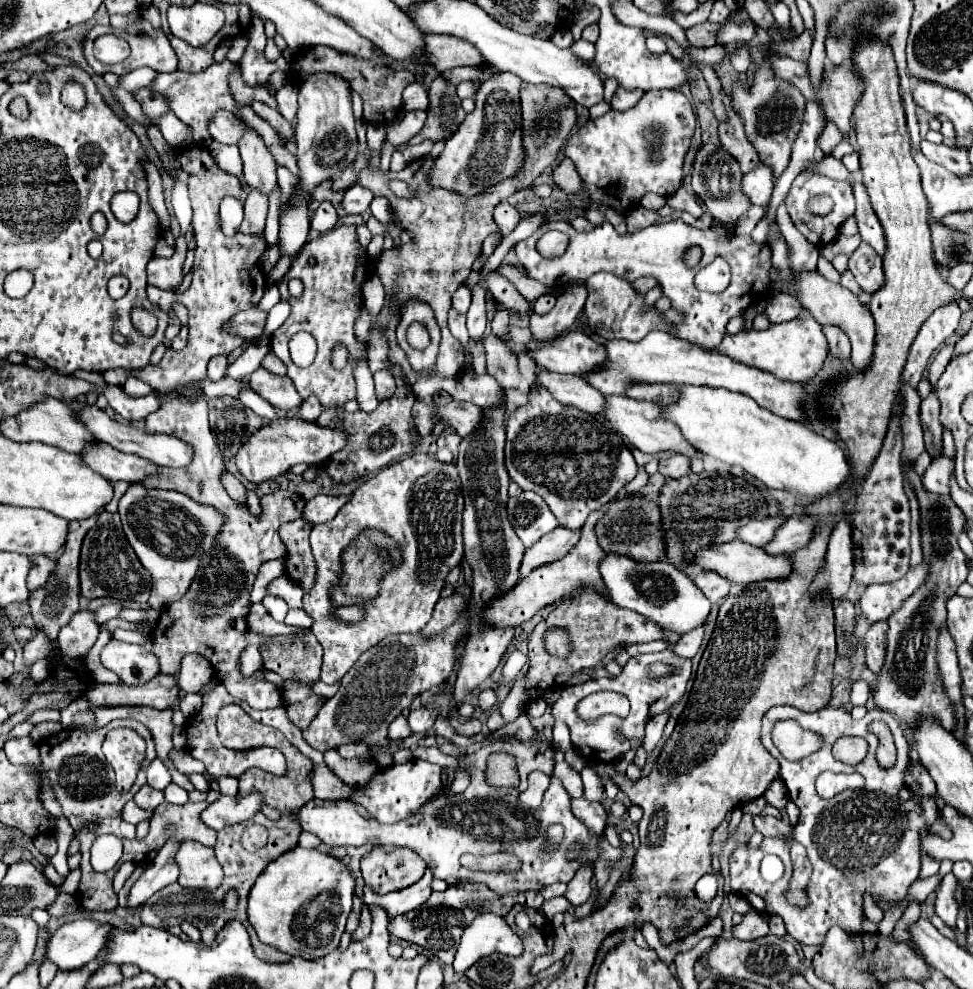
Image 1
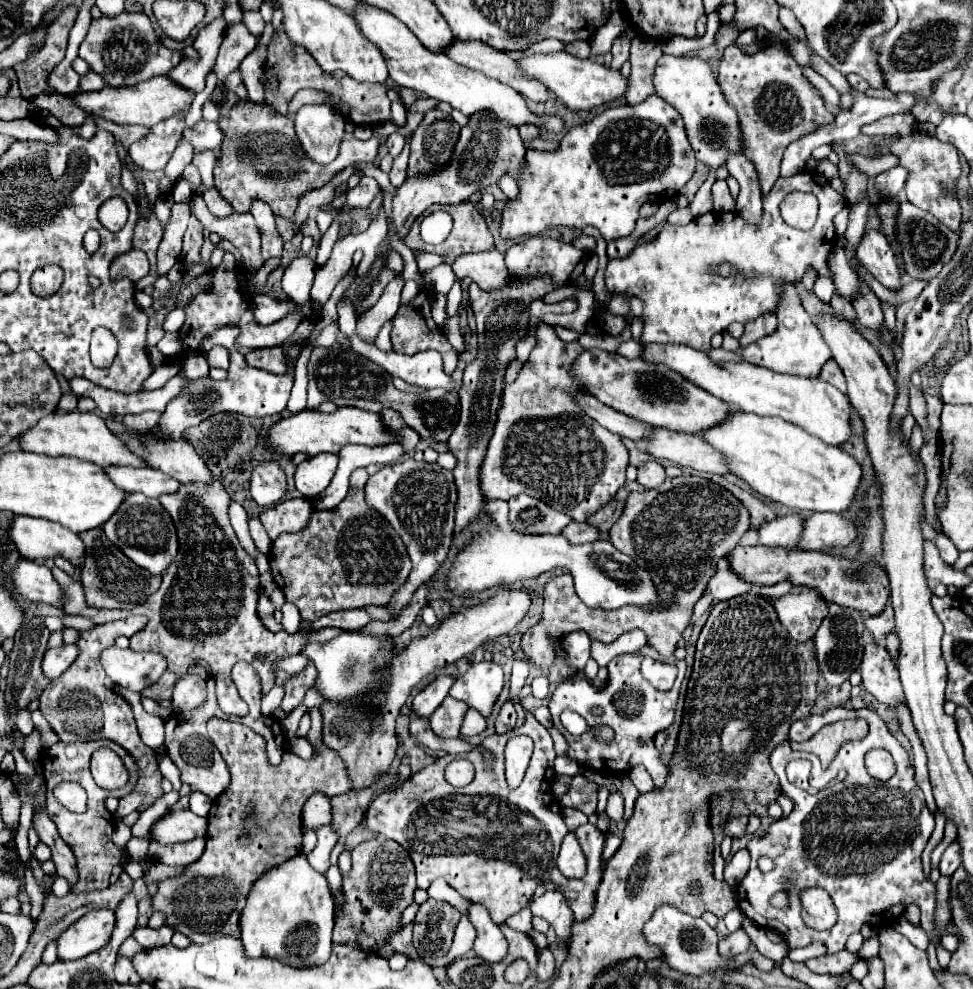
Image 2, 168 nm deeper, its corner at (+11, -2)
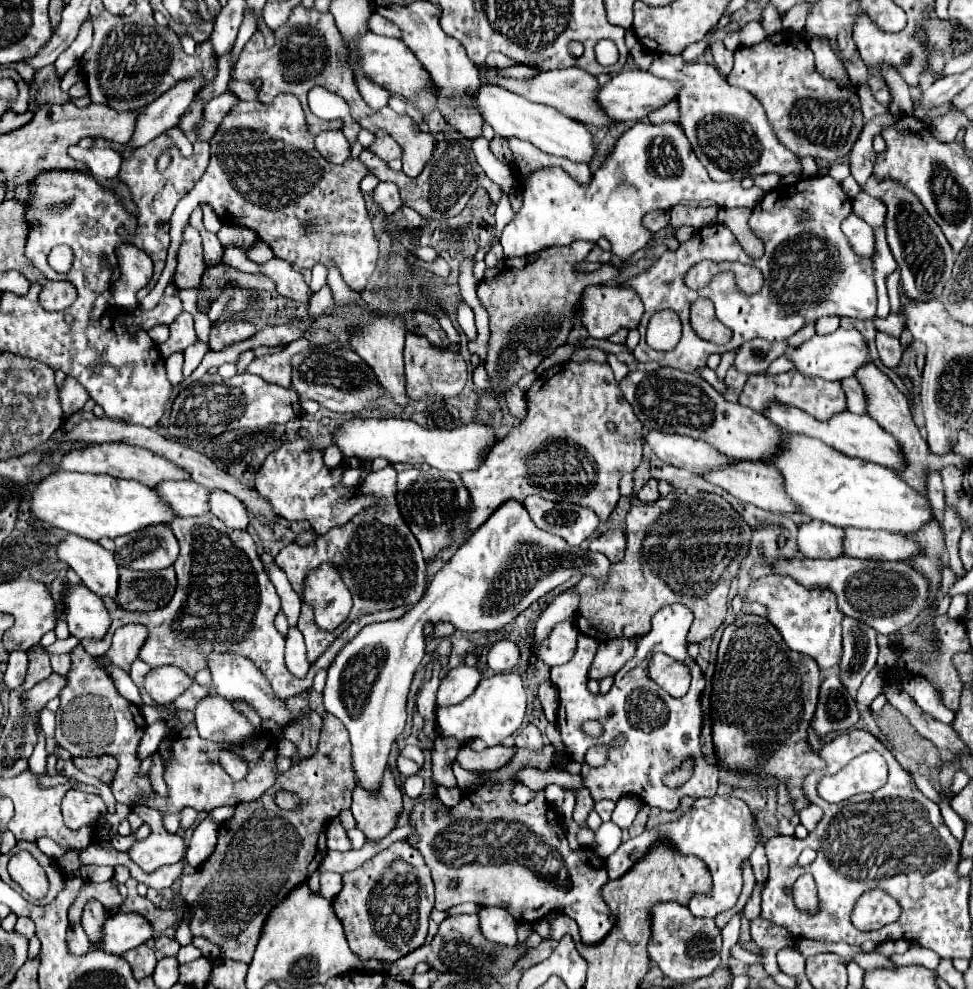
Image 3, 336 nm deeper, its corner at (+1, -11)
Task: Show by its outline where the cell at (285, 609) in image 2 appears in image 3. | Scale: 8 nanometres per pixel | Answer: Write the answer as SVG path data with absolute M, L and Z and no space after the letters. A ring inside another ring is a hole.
M292 626L286 636L286 666L294 676L304 676L310 668L306 658L304 636L296 626Z

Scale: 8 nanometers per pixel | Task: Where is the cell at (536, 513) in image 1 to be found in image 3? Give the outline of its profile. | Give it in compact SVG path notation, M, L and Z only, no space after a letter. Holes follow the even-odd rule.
M530 496L524 500L532 522L550 534L562 536L570 546L580 546L598 528L598 516L568 502L548 502L540 496Z

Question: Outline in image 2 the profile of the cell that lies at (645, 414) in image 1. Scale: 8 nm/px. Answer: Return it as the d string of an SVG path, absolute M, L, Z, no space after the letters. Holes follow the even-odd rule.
M654 429L652 439L644 445L646 445L646 451L656 459L666 459L694 471L716 473L724 479L732 475L728 461L716 449L712 449L710 443L704 443L704 439L698 439L698 435L674 433L668 429Z

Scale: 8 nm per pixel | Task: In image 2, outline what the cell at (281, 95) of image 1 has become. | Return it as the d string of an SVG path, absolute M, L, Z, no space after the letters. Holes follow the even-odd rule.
M266 23L264 33L260 37L258 49L252 51L252 55L248 55L248 59L244 59L244 63L240 63L240 73L244 75L244 83L246 83L246 91L248 91L248 99L254 103L264 103L264 91L260 87L260 79L264 75L264 59L266 59L266 45L274 35L274 27L272 23Z

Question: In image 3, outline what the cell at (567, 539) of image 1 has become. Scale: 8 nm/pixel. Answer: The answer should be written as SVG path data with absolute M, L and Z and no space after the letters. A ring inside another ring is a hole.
M608 530L606 534L592 538L588 544L592 552L602 552L604 556L608 556L610 562L622 560L624 546L626 546L626 536L620 530Z

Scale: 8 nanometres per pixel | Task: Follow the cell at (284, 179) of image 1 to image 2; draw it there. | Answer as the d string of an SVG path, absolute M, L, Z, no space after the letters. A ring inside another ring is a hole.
M308 219L308 221L302 225L302 235L310 235L310 237L314 239L314 245L316 245L316 247L320 245L322 235L320 235L320 229L318 229L318 225L316 225L314 219Z

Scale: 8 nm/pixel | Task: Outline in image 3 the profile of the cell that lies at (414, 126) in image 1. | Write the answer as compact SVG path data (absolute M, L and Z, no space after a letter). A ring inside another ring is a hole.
M290 94L276 96L272 104L262 104L262 102L238 102L238 104L230 110L230 114L224 118L224 122L222 122L222 126L218 128L218 132L212 136L212 140L210 140L210 148L212 148L212 150L210 150L210 164L208 164L208 168L206 168L202 180L198 180L196 186L194 186L194 188L192 188L192 190L190 190L190 192L188 192L188 194L178 202L178 206L176 206L176 210L174 210L174 214L172 214L172 218L170 218L170 238L172 238L172 242L170 242L170 248L168 248L166 268L164 268L160 280L156 282L154 290L152 290L144 300L138 302L144 310L154 308L154 304L158 304L158 300L162 298L166 286L170 284L170 280L172 280L172 276L174 276L174 272L176 272L178 248L180 248L180 244L182 244L180 238L182 238L182 234L184 234L184 228L188 226L188 216L190 216L190 212L192 212L196 206L200 206L200 204L210 204L218 216L230 216L230 224L232 224L232 226L244 226L244 228L254 230L254 232L256 232L264 242L268 242L268 244L272 246L272 250L274 250L274 254L276 254L278 258L288 260L288 262L296 264L298 268L312 268L312 266L318 264L318 262L322 262L322 264L326 264L326 266L332 264L332 262L336 262L336 266L338 266L340 272L342 272L342 278L346 280L346 284L348 284L354 292L362 292L362 290L366 288L368 278L370 278L372 270L376 268L379 257L378 242L376 242L376 238L374 238L372 222L370 222L370 216L368 216L368 212L366 212L364 198L362 198L362 192L360 192L360 180L368 174L368 168L366 168L366 164L360 162L360 158L348 158L344 166L334 166L334 164L330 164L328 160L324 160L324 158L318 154L318 150L314 148L314 136L308 132L306 122L304 122L302 106L300 106L300 102L298 102L294 96L290 96Z

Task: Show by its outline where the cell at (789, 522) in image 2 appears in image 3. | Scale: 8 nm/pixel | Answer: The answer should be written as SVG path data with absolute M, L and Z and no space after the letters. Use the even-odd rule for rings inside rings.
M810 520L798 526L798 554L804 558L836 558L842 554L842 528Z

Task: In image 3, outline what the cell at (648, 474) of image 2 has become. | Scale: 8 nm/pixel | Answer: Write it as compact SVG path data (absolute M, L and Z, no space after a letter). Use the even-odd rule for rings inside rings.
M650 478L650 480L642 486L642 490L638 492L638 498L640 498L644 504L652 504L654 500L658 500L658 498L660 498L658 480L656 480L656 478Z

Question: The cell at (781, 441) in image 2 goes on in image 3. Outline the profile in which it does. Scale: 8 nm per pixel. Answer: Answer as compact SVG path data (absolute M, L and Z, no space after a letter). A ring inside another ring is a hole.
M782 434L782 444L764 460L764 464L780 470L784 492L804 516L838 528L854 526L894 534L912 534L920 528L920 524L932 518L928 500L904 484L894 470L844 456L842 452L828 448L822 440L806 434Z

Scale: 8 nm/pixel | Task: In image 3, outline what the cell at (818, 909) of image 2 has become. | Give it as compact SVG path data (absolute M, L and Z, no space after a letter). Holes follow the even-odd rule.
M810 874L800 876L794 882L792 888L792 898L798 910L808 912L808 914L816 914L818 912L818 898L816 898L816 886L814 886L814 878Z

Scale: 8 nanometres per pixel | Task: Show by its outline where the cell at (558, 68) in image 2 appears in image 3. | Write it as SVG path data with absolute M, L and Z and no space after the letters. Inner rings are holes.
M626 70L626 72L614 74L608 84L598 86L598 90L596 90L596 98L600 102L602 112L614 122L620 122L620 120L638 122L638 120L646 118L650 110L660 108L662 104L666 104L668 100L672 100L676 96L678 96L678 84L656 78L654 74L644 72L644 70Z

